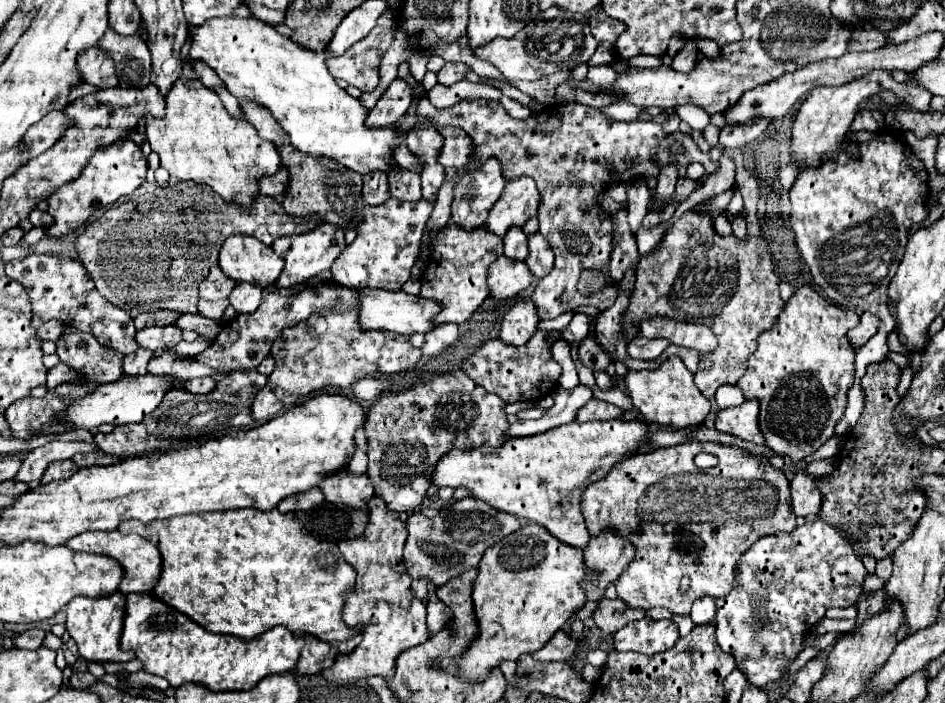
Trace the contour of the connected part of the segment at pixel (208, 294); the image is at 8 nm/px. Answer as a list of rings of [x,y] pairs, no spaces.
[[[212,266],[210,274],[200,282],[200,298],[204,300],[222,300],[230,296],[236,282],[226,278],[220,266]]]

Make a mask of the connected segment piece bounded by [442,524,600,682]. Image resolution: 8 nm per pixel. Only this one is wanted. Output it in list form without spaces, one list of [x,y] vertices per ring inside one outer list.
[[[524,524],[520,530],[512,532],[512,536],[506,536],[506,540],[500,540],[498,544],[486,548],[478,570],[480,574],[472,584],[472,600],[480,626],[480,640],[476,640],[462,656],[444,660],[442,664],[442,668],[454,672],[454,676],[466,682],[484,680],[488,672],[502,660],[518,660],[520,654],[540,650],[554,636],[554,632],[558,632],[566,624],[566,620],[576,616],[578,610],[586,604],[586,592],[580,584],[598,584],[600,580],[598,572],[590,572],[586,568],[584,552],[580,548],[560,542],[538,524]]]

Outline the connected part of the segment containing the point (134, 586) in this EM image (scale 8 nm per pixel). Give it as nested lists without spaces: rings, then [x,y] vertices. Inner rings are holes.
[[[118,530],[114,532],[84,532],[82,536],[74,536],[74,540],[68,540],[66,546],[74,552],[90,552],[90,554],[104,554],[120,562],[124,570],[124,578],[120,582],[120,592],[130,594],[130,592],[148,592],[158,576],[160,576],[160,552],[152,542],[146,542],[138,534],[120,534]]]

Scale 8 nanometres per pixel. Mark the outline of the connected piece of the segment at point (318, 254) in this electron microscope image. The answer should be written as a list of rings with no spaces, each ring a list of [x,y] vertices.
[[[318,224],[314,230],[300,234],[300,236],[282,236],[278,240],[274,240],[272,248],[278,256],[284,258],[286,266],[282,270],[282,276],[278,278],[280,288],[292,288],[296,284],[306,282],[310,276],[316,276],[322,270],[328,270],[332,266],[332,262],[338,258],[338,254],[342,252],[342,248],[346,246],[346,238],[344,238],[344,230],[338,224]]]

